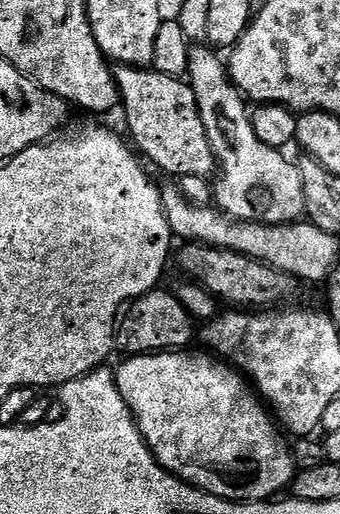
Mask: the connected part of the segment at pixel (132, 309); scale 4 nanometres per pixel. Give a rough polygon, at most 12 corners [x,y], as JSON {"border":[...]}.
{"border":[[148,290],[115,327],[122,355],[177,352],[195,320],[176,293]]}

